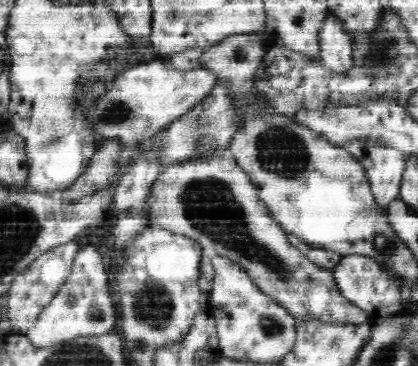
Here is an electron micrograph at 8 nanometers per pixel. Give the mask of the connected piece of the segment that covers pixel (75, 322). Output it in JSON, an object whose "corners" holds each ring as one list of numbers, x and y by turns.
{"corners":[[85,243,72,268,69,270,67,281,61,285,55,298,47,305,39,315,37,322,34,323,25,335,33,345,39,348,51,347,61,342,72,340,79,335,101,335,101,333,111,333,115,327,115,305,109,293,109,283,107,276,109,265,103,262,101,253]]}

